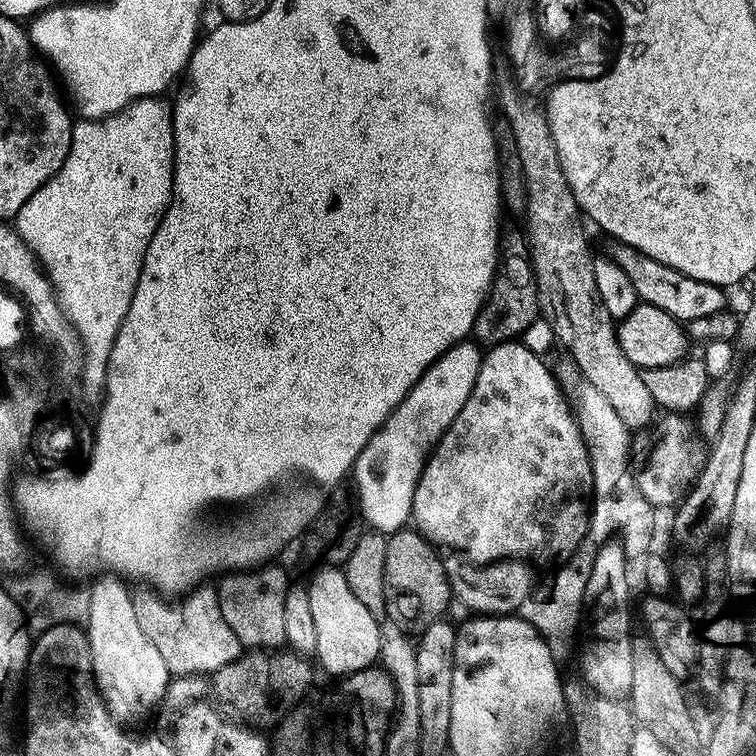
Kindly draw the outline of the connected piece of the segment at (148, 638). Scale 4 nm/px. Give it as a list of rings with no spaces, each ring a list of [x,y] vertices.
[[[215,599],[200,600],[185,616],[166,616],[163,611],[151,606],[144,606],[136,612],[138,634],[146,641],[146,646],[158,654],[162,666],[166,666],[169,679],[192,678],[194,676],[211,677],[241,663],[242,653],[238,642],[234,642],[230,630],[222,622],[222,614],[218,614]]]

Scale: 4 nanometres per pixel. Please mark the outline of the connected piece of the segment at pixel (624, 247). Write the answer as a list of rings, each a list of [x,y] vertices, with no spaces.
[[[592,222],[585,227],[584,237],[586,246],[596,258],[603,265],[608,264],[606,266],[611,271],[625,276],[645,305],[670,310],[684,317],[686,321],[709,315],[721,307],[721,293],[717,289],[690,278],[690,274],[682,274],[682,270],[674,266],[666,266],[666,262],[658,262],[658,258],[650,258],[650,254],[646,254],[636,244],[619,236],[613,228],[607,228],[599,222]]]

